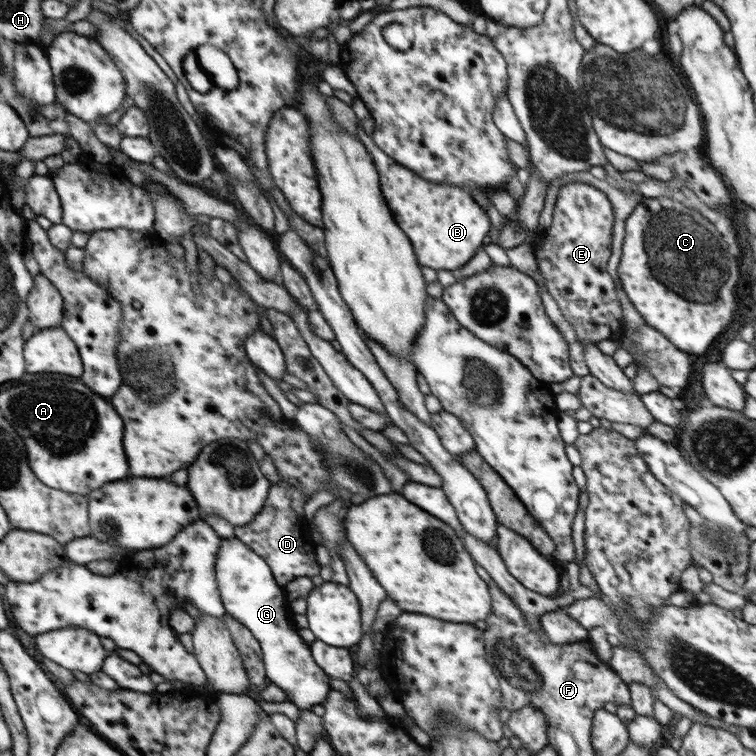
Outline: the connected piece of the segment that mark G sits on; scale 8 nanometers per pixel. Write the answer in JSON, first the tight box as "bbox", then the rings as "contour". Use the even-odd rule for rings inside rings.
{"bbox":[214,536,332,711],"contour":[[[234,536],[224,538],[221,542],[214,570],[225,612],[249,628],[259,640],[268,680],[282,688],[288,696],[286,700],[293,702],[302,710],[306,708],[306,711],[311,711],[314,704],[322,705],[332,689],[329,675],[316,664],[310,652],[310,645],[300,637],[298,627],[294,624],[294,614],[289,606],[290,600],[286,598],[283,588],[276,583],[266,561]]]}

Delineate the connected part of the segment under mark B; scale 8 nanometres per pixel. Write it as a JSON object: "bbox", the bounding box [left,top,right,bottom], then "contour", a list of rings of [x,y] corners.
{"bbox":[363,137,491,270],"contour":[[[364,137],[363,143],[373,158],[380,174],[380,188],[388,202],[396,224],[406,232],[414,244],[416,258],[422,267],[434,270],[451,270],[463,267],[478,250],[490,232],[491,220],[487,211],[478,206],[470,194],[450,184],[430,184],[409,168],[398,164],[379,149],[372,138]]]}

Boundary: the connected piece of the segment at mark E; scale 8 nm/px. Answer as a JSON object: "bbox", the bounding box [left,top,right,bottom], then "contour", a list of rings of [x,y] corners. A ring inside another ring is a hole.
{"bbox":[534,181,625,343],"contour":[[[580,181],[568,182],[558,191],[553,223],[541,238],[543,244],[534,246],[547,291],[556,300],[565,319],[573,325],[578,341],[584,343],[617,340],[625,333],[617,289],[606,271],[612,254],[612,210],[608,197],[598,188]]]}

